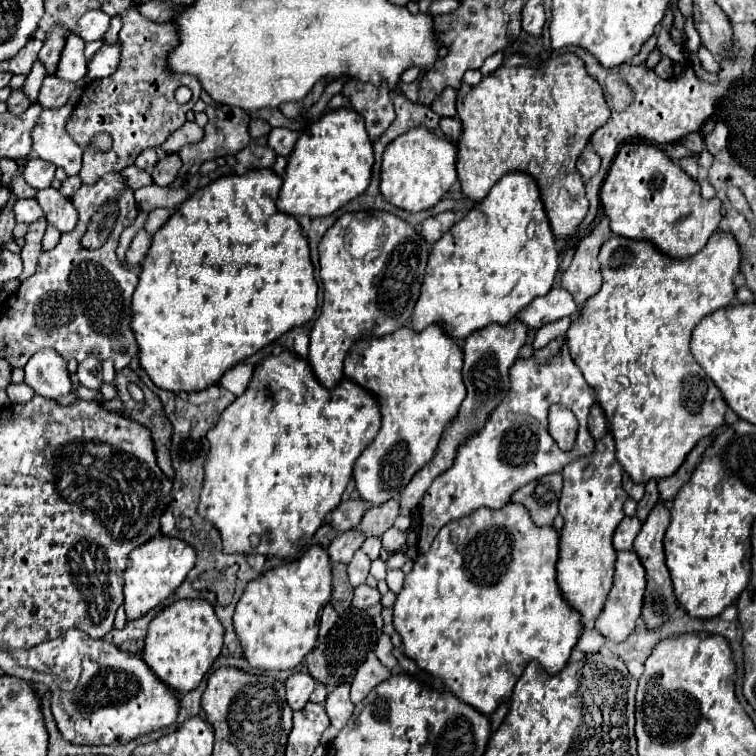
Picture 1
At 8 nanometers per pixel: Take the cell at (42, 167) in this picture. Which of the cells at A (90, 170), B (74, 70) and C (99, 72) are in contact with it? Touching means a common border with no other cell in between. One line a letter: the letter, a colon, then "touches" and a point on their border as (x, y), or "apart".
A: apart
B: apart
C: apart

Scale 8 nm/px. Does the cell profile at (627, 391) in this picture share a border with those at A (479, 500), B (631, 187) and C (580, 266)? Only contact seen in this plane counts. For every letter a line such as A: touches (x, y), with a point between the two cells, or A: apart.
A: touches (579, 369)
B: touches (659, 250)
C: touches (601, 277)

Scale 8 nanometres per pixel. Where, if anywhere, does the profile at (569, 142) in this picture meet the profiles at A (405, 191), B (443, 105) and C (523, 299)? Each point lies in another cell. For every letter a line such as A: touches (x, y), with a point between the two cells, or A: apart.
A: touches (455, 161)
B: touches (455, 104)
C: touches (539, 196)

